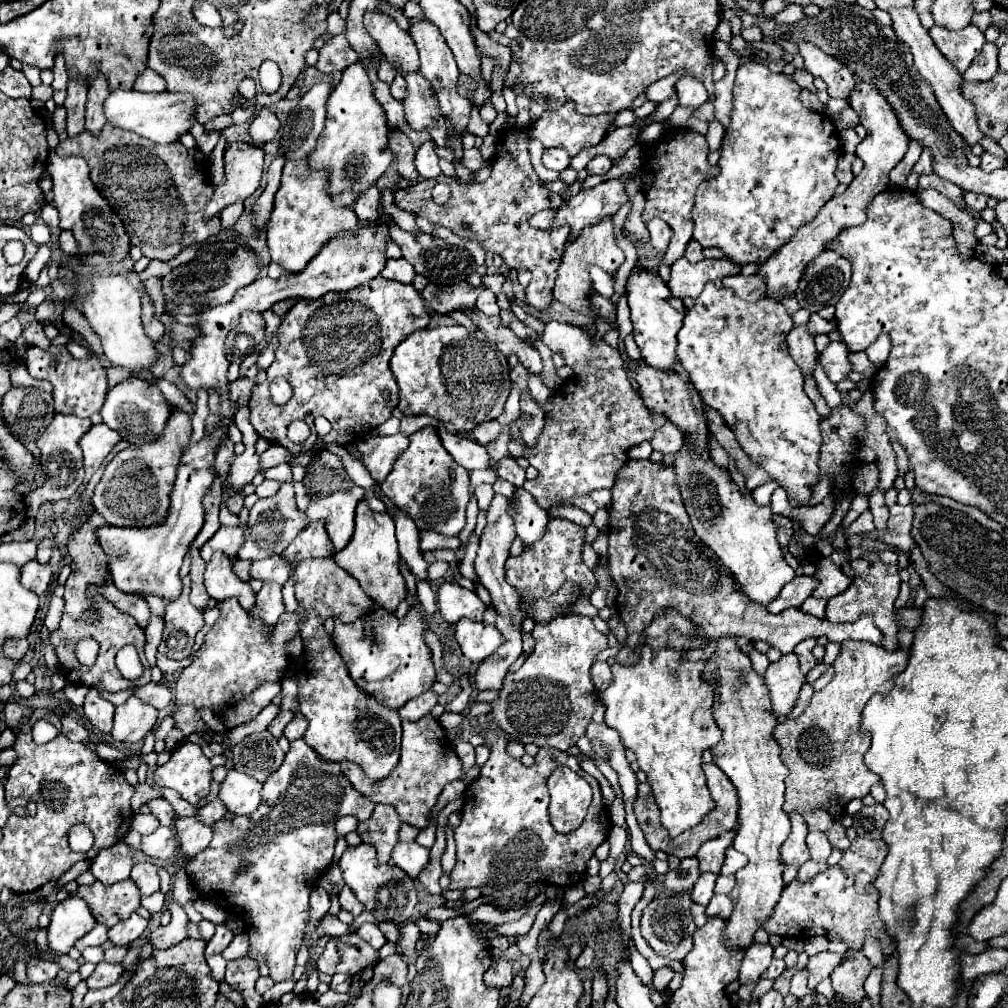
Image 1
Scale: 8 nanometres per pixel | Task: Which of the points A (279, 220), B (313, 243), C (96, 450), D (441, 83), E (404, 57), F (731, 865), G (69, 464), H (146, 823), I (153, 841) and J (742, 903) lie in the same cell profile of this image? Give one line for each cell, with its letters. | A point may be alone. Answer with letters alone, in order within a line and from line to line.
A B
C
D
E
F
G
H
I
J

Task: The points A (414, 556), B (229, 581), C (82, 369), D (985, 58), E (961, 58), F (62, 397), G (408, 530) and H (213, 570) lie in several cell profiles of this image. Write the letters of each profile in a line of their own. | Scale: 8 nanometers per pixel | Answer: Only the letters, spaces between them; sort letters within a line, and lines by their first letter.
A G
B H
C F
D
E

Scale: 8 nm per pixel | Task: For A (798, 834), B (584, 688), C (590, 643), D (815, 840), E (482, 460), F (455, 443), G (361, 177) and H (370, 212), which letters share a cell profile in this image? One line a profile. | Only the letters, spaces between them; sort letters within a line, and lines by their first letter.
A
B C
D
E F
G
H

